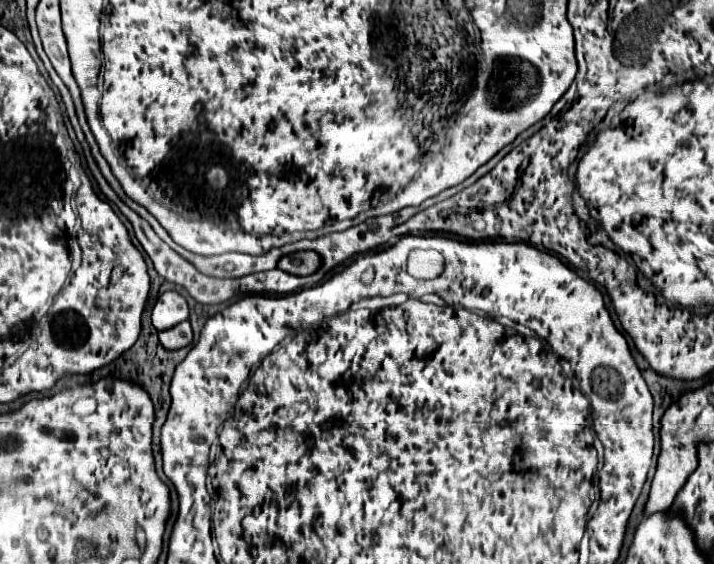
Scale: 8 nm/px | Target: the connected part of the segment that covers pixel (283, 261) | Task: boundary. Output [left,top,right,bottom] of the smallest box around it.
[277,251,319,275]

